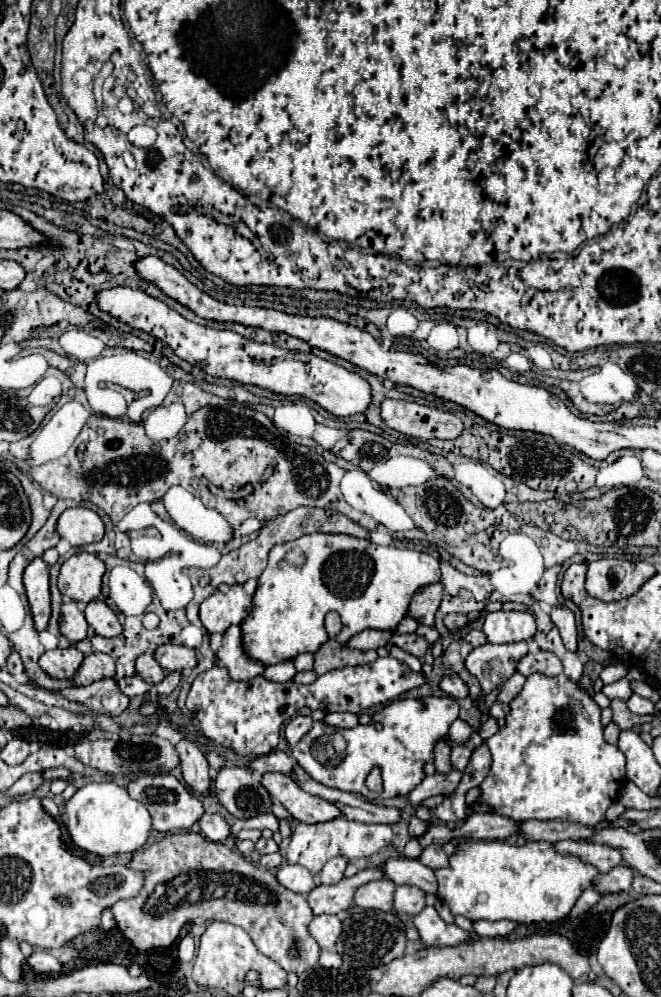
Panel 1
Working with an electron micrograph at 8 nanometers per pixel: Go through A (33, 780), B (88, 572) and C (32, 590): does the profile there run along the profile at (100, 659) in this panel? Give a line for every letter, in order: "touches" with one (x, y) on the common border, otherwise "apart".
A: apart
B: apart
C: apart

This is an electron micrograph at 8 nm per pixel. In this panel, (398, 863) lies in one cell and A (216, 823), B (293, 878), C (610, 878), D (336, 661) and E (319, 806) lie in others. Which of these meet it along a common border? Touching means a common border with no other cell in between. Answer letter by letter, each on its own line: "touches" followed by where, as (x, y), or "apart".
A: apart
B: apart
C: touches (436, 882)
D: apart
E: apart

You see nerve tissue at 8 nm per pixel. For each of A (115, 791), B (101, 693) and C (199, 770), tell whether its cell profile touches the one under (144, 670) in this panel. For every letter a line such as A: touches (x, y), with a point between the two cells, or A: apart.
A: apart
B: apart
C: apart

